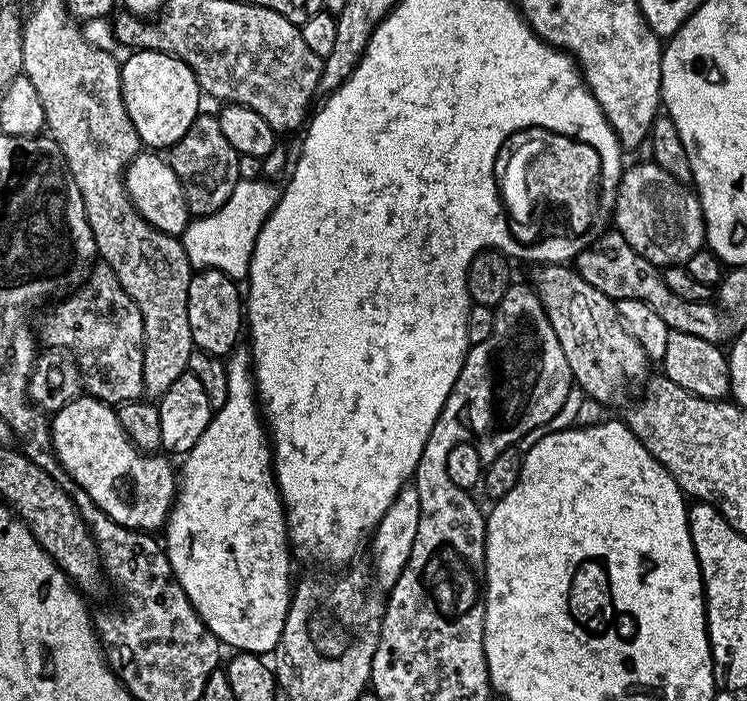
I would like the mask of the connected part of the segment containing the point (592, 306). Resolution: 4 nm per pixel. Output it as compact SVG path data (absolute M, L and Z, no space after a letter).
M544 264L530 279L546 314L550 318L550 326L554 326L554 334L558 334L558 342L562 346L562 354L566 354L566 362L572 371L574 384L582 389L588 398L611 401L615 392L620 392L627 382L628 376L640 376L644 372L646 357L638 342L621 324L616 305L602 290L594 290L586 278L576 273L575 267L564 264Z

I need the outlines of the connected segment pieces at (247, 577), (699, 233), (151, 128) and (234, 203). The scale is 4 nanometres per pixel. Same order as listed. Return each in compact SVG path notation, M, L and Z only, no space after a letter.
M240 346L227 357L228 365L228 397L220 408L215 409L212 420L202 430L202 438L194 442L194 446L183 457L184 465L178 468L178 487L176 499L172 511L168 514L166 533L166 551L168 561L174 570L176 580L186 590L190 602L196 607L196 613L202 618L202 622L218 637L221 645L232 647L232 650L241 652L255 652L257 654L272 654L276 651L276 644L282 638L284 623L288 617L288 605L290 603L290 588L288 592L288 552L290 553L290 541L288 539L288 522L284 515L284 504L280 501L280 492L276 489L274 469L272 466L272 450L269 437L266 435L265 425L262 423L261 413L258 411L258 397L254 391L252 378L252 362L247 347Z
M651 162L636 164L633 168L625 167L619 173L620 185L616 188L616 228L627 247L635 250L657 266L684 266L688 260L705 247L704 215L700 209L700 198L695 191L679 184L666 170Z
M133 51L128 59L120 65L120 86L126 114L130 116L130 122L138 134L141 145L147 146L149 149L171 149L172 145L178 142L178 138L182 138L182 134L186 134L186 130L190 130L190 122L194 122L194 118L201 115L200 81L192 73L190 66L186 66L186 62L179 60L177 56L171 56L165 52Z
M259 178L257 180L239 179L226 202L214 214L209 216L197 216L189 219L182 237L182 243L186 250L186 258L192 263L193 269L216 268L222 274L226 274L231 280L243 281L248 275L248 267L252 261L254 242L262 230L262 226L268 221L268 216L276 209L278 188L271 179Z

